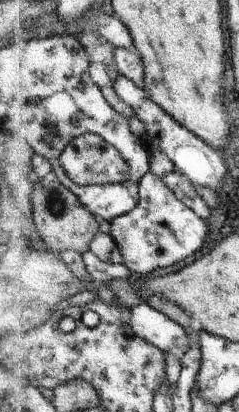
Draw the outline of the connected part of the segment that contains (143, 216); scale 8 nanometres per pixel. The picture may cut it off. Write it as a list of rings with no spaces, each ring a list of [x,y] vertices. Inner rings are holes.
[[[155,172],[142,178],[141,201],[130,214],[111,222],[111,234],[117,240],[125,264],[139,274],[153,274],[158,268],[170,268],[185,258],[196,254],[210,234],[209,221],[188,206],[170,188],[169,183]]]

